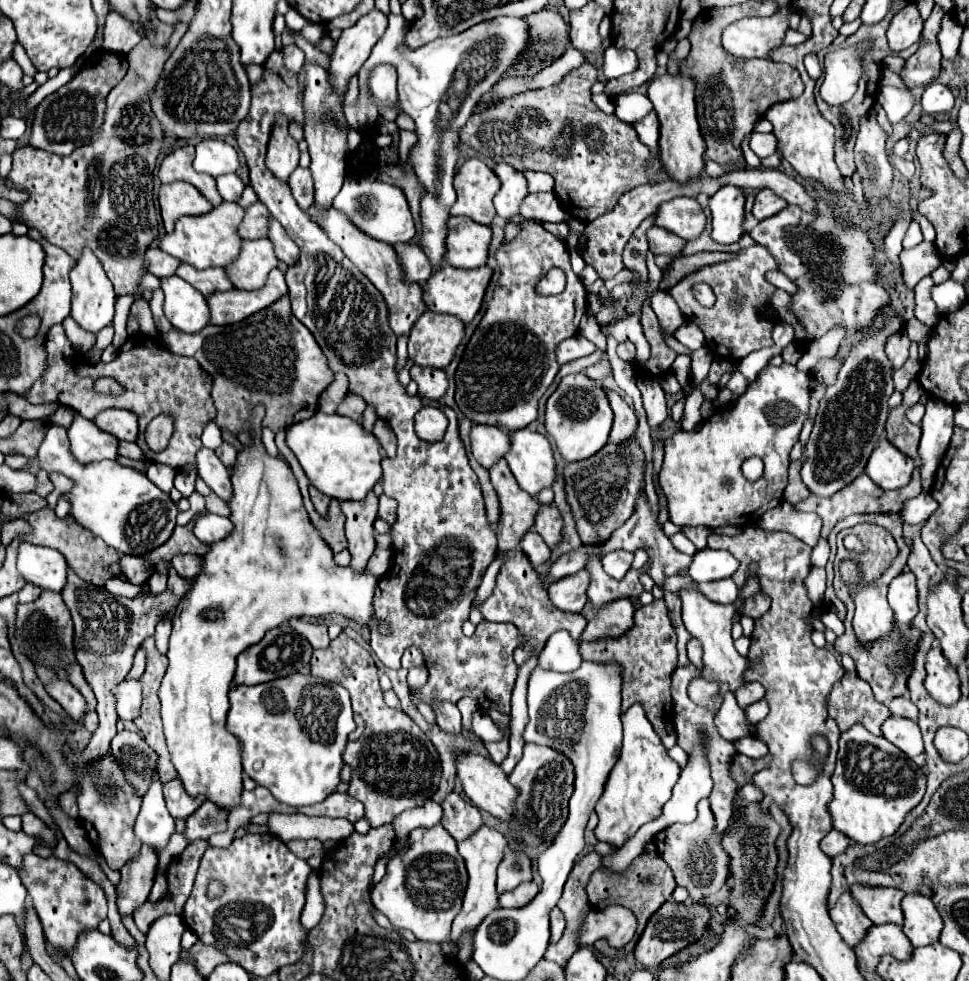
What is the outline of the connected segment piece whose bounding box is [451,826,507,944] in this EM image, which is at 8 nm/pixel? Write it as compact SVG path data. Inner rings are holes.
M479 828L479 832L475 832L475 836L469 836L467 840L459 842L459 854L463 856L465 864L467 864L467 872L469 872L469 884L467 884L467 892L463 898L463 908L457 914L455 922L453 922L453 934L451 934L451 942L455 944L455 940L465 932L475 928L475 924L481 924L485 916L489 916L495 910L495 870L503 858L503 850L507 848L507 838L491 828Z

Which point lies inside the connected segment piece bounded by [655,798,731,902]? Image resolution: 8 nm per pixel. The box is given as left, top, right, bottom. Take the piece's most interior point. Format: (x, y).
(694, 853)

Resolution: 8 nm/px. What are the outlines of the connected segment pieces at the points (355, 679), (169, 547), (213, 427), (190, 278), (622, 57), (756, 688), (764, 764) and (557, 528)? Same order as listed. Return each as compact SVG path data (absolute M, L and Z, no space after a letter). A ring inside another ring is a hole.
M341 632L327 648L315 650L311 658L311 676L331 680L351 694L353 712L365 720L365 732L359 740L349 742L343 752L343 762L351 766L347 794L365 806L365 818L371 828L389 824L401 812L423 806L435 794L441 780L441 760L429 736L401 710L389 708L383 702L383 692L377 680L377 666L371 654Z
M197 514L193 516L193 520L187 526L177 526L175 532L171 534L171 540L167 540L167 544L163 544L163 548L157 548L155 552L151 552L149 560L153 564L157 564L159 560L171 562L171 558L175 554L197 554L197 556L205 556L209 552L209 546L195 538L195 534L193 534L195 518L197 518Z
M209 424L203 432L203 446L207 446L209 450L217 450L221 444L223 444L221 430L217 428L217 424Z
M181 264L177 268L177 274L187 280L191 286L195 286L203 296L211 296L217 290L231 290L233 284L225 276L223 268L209 268L209 270L197 270L191 264Z
M609 46L605 50L603 56L603 74L611 80L611 78L619 78L625 74L635 72L639 66L635 52L625 50L625 48L617 48L617 46Z
M759 682L745 684L745 686L743 686L743 690L739 688L739 690L735 692L737 702L739 702L739 706L741 706L741 708L747 708L749 704L753 704L753 702L761 700L761 698L763 698L763 694L765 694L765 688L763 688Z
M737 754L731 762L731 768L729 768L729 774L731 778L737 782L737 792L751 782L753 774L763 770L763 768L769 768L773 756L771 754L765 754L763 758L749 758L749 756L743 756L743 754Z
M541 506L537 518L535 518L535 532L541 534L545 544L553 550L561 542L561 532L563 532L563 520L557 510L557 506Z

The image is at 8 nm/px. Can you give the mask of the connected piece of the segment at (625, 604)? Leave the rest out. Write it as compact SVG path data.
M617 600L615 604L603 608L603 612L595 612L595 618L581 634L581 642L623 636L633 626L633 612L635 606L631 600Z

